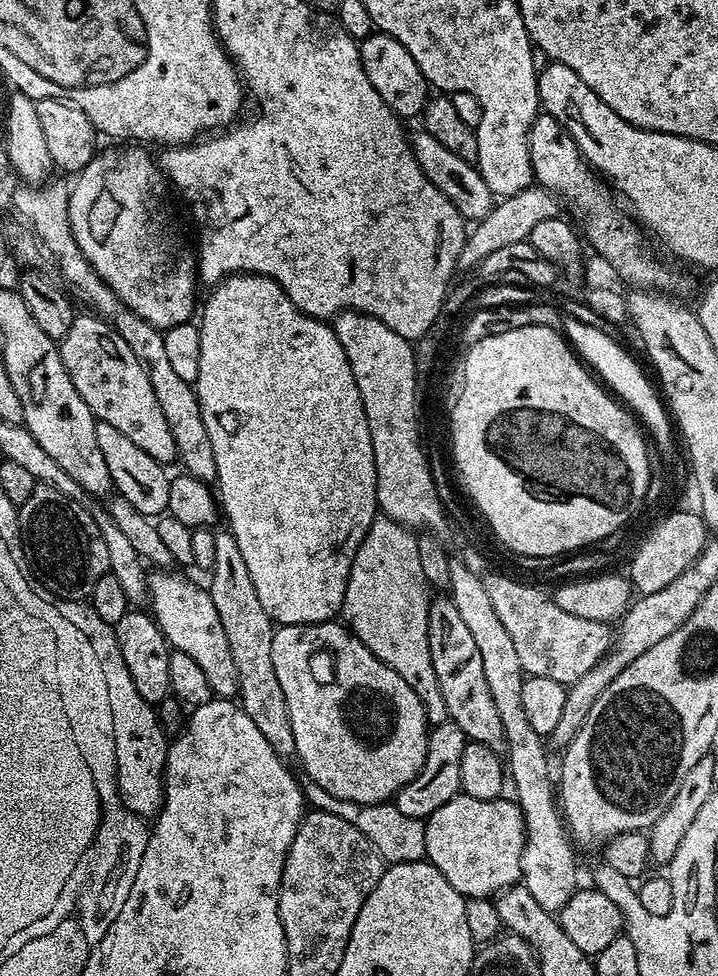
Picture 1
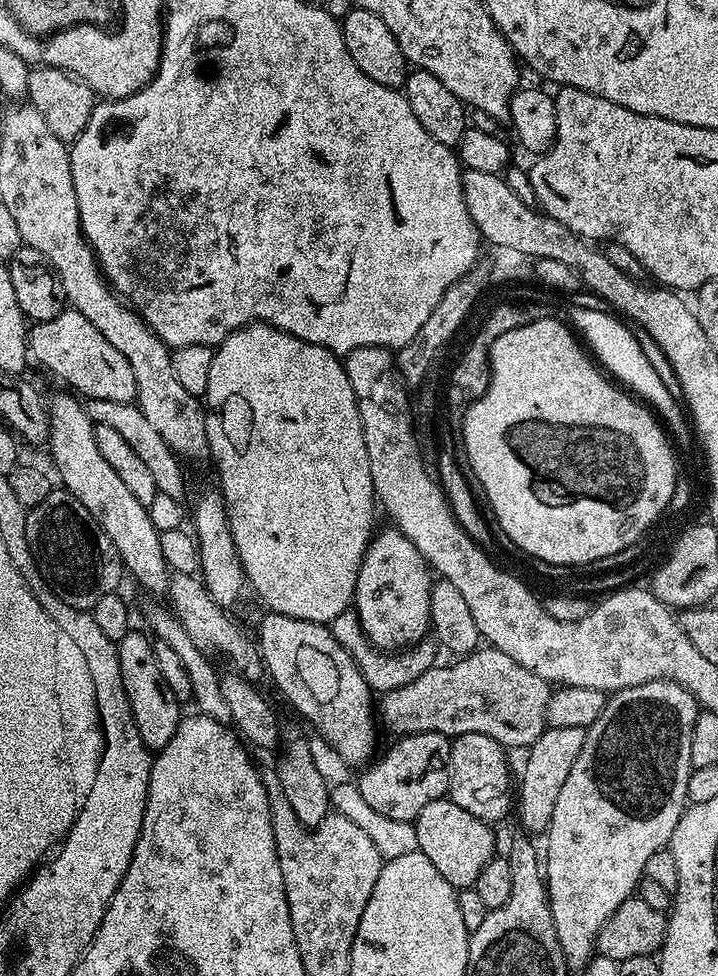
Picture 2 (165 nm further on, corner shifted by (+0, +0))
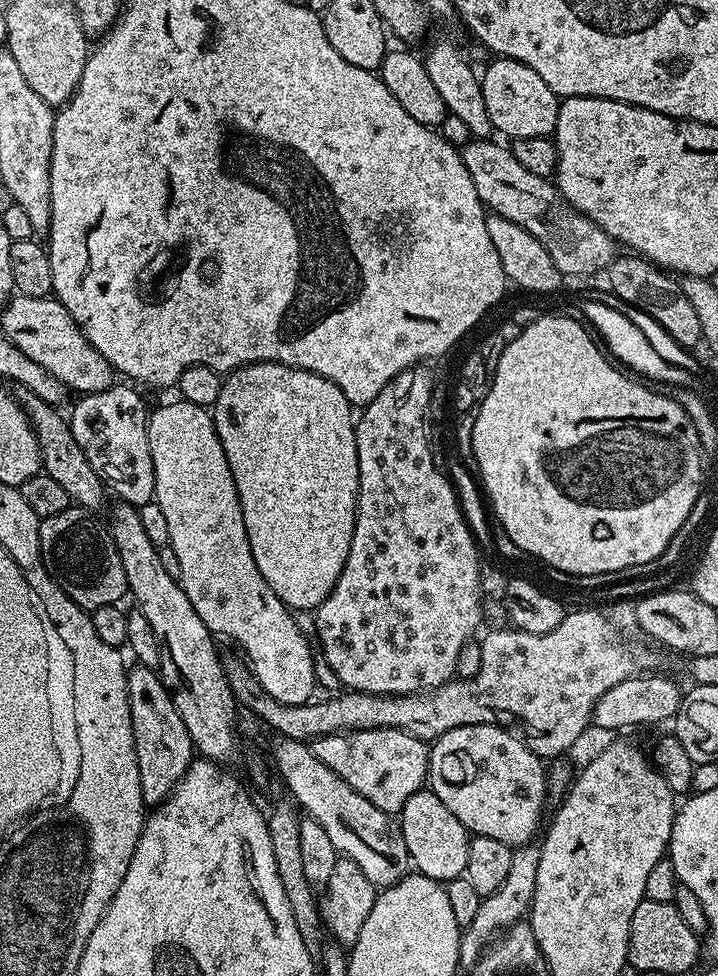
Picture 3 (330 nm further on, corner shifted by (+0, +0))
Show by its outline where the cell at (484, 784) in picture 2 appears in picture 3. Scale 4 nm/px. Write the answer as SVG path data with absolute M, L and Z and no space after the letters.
M497 724L458 726L431 741L426 784L431 792L438 794L442 806L446 806L446 810L450 810L450 814L454 814L472 836L485 836L519 846L533 843L541 831L544 800L549 799L545 761L535 756L515 732Z

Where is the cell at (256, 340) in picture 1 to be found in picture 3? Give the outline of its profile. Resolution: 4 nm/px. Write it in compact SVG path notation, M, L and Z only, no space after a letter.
M262 362L247 364L227 373L222 390L218 394L218 402L210 409L212 421L216 423L216 433L222 442L222 450L226 450L226 462L230 466L230 474L234 478L234 486L238 490L238 502L242 510L242 522L246 522L246 538L250 542L250 554L254 554L254 566L258 566L258 574L266 578L270 590L278 594L283 604L293 610L308 608L314 610L334 590L338 578L342 574L342 566L346 566L346 558L350 554L350 542L354 538L356 525L356 499L358 498L358 446L356 445L356 420L354 405L326 378L301 368L291 368L285 364Z

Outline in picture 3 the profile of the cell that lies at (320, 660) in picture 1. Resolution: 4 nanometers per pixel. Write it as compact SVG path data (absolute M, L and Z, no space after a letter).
M173 400L173 404L151 409L148 437L150 458L154 458L154 503L162 506L162 514L170 529L167 547L178 554L178 567L182 569L178 577L180 585L186 598L190 598L190 606L198 610L198 618L206 622L209 632L217 637L229 636L234 643L244 647L243 655L252 673L270 698L278 698L283 704L307 704L313 699L312 691L316 688L316 660L303 630L292 617L295 616L293 609L270 590L266 578L262 578L258 566L254 566L254 554L250 554L250 542L246 538L246 522L242 522L238 490L226 462L226 450L222 450L222 442L216 433L212 413L202 406L194 406L194 402Z

